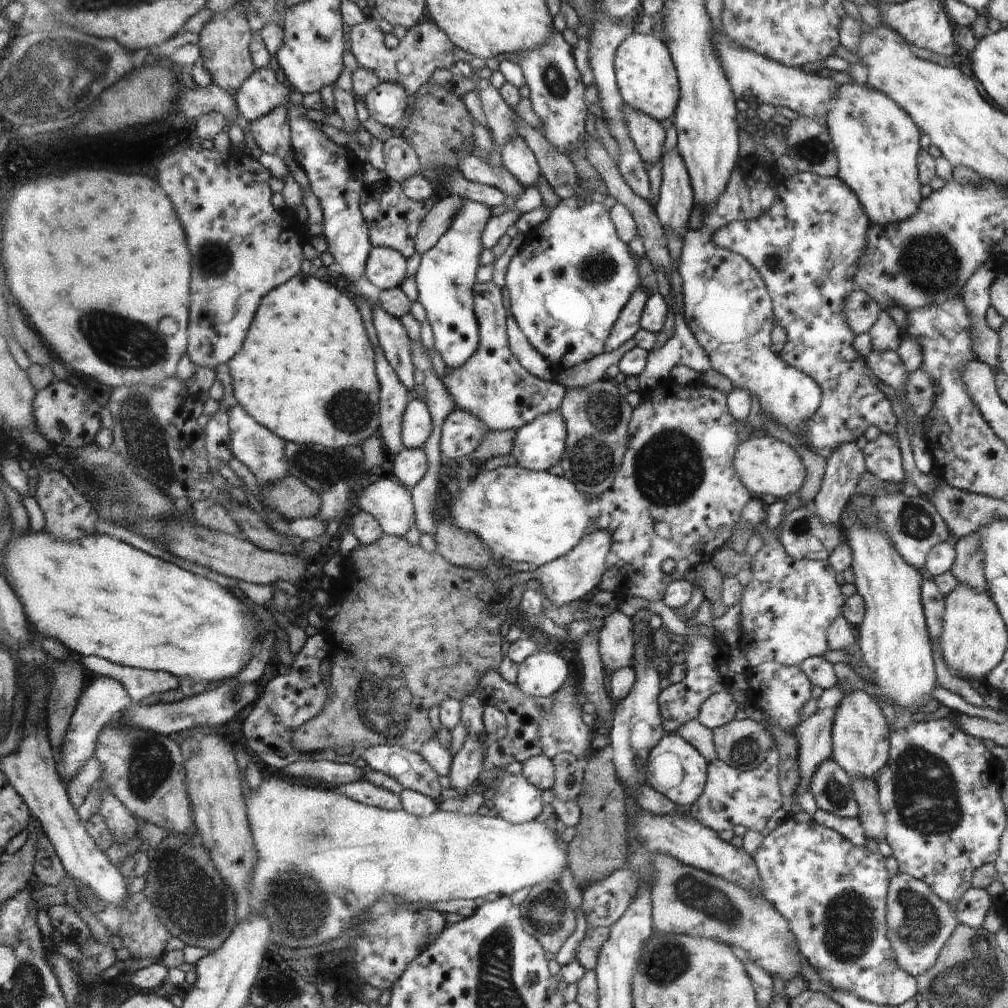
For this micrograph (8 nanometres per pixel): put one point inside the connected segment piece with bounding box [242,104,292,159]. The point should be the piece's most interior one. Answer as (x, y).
(271, 133)

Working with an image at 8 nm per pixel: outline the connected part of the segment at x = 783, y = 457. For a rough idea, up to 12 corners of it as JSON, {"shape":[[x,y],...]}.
{"shape":[[754,433],[734,472],[755,498],[796,492],[804,470],[790,444]]}

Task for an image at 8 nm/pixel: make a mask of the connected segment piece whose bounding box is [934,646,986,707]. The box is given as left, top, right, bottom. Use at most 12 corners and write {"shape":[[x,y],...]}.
{"shape":[[934,646],[941,687],[960,695],[969,704],[985,707],[984,697],[969,681],[952,674]]}

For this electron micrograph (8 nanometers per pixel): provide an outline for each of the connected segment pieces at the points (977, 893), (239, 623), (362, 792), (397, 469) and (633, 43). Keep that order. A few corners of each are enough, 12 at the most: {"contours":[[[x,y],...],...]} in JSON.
{"contours":[[[971,887],[958,900],[957,922],[981,928],[991,905],[986,889]],[[94,533],[11,542],[76,657],[223,683],[258,634],[208,578]],[[365,780],[333,789],[364,805],[403,809],[401,798]],[[422,449],[392,456],[392,476],[412,489],[426,473]],[[626,36],[614,54],[625,104],[662,122],[680,103],[669,46]]]}

